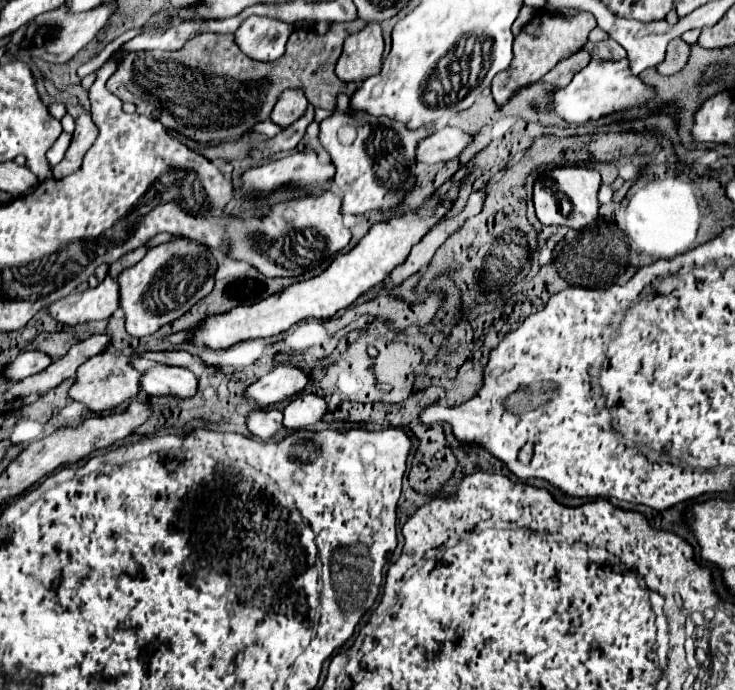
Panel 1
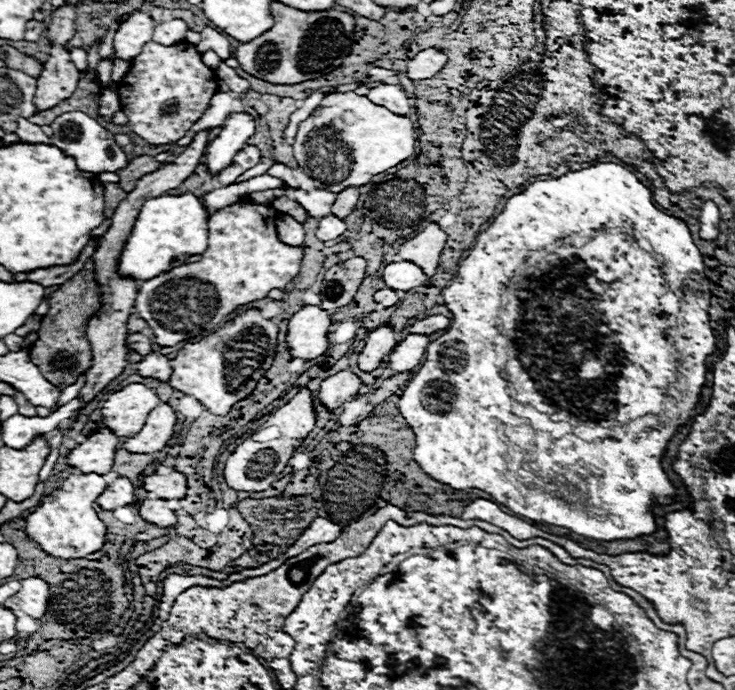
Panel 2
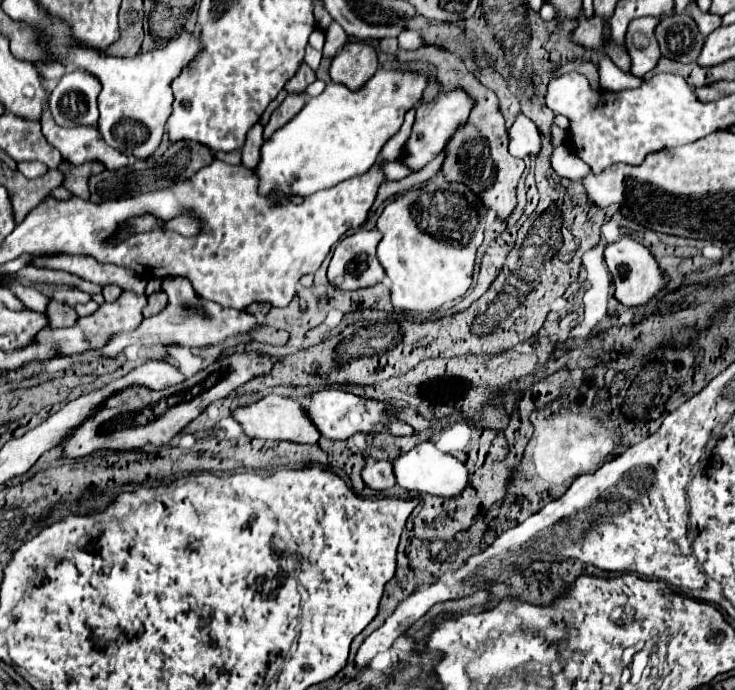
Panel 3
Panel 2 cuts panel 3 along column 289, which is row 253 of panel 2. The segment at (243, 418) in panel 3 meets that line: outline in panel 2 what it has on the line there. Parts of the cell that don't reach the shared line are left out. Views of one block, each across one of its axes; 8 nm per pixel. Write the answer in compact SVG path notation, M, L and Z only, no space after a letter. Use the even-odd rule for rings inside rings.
M428 224L418 236L400 246L400 258L422 266L422 272L430 278L438 268L438 258L446 246L446 232L438 224Z

